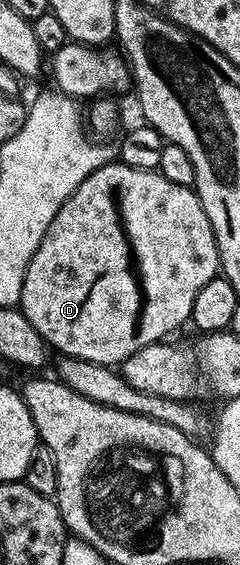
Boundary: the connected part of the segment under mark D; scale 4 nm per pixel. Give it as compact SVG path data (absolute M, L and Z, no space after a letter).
M109 162L103 164L101 168L95 168L84 179L82 186L78 186L76 193L60 207L54 222L50 222L34 258L29 262L28 269L24 271L22 294L18 307L30 322L30 326L34 326L34 330L38 330L38 334L49 349L55 350L59 355L82 358L86 362L95 364L120 366L135 351L142 350L143 347L151 344L157 344L165 338L171 337L170 334L175 328L180 328L183 324L187 325L198 290L202 290L202 286L206 286L206 282L217 279L219 272L220 255L216 249L214 234L210 230L206 210L202 210L202 202L196 196L195 191L186 186L174 186L174 182L166 182L166 178L161 176L159 171L147 172L119 162Z

